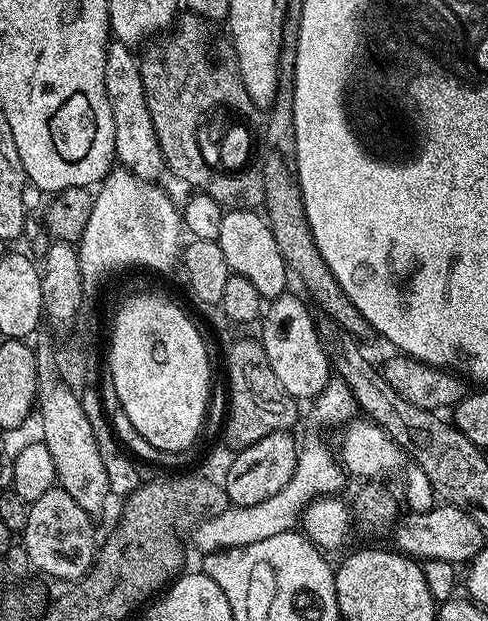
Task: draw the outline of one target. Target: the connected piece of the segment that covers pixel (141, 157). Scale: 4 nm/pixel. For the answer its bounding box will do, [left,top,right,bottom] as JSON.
[105,41,165,181]

